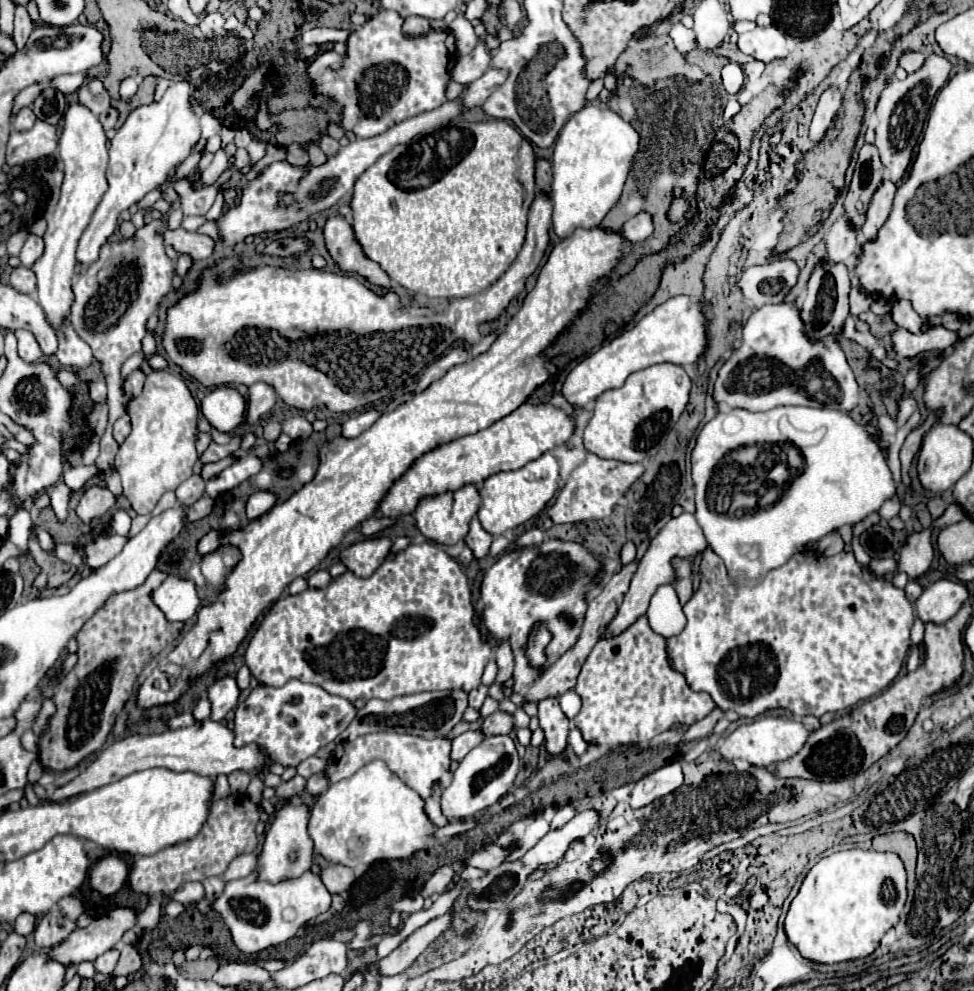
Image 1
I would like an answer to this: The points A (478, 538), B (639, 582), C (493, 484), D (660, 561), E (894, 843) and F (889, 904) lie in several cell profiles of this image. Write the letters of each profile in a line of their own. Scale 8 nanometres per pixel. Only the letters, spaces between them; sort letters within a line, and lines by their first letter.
A
B D
C
E
F

